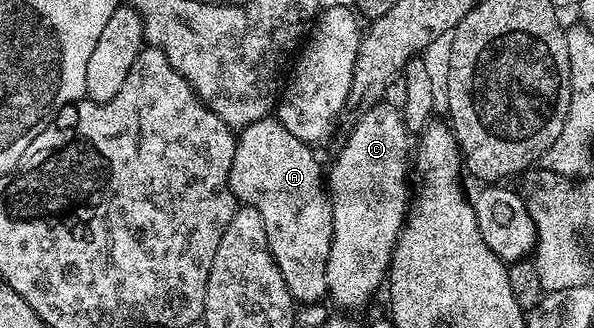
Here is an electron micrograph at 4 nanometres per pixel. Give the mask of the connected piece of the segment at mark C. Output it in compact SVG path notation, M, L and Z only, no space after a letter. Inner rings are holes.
M386 104L370 105L369 110L365 111L357 124L354 126L347 142L344 144L339 158L334 162L333 168L327 174L327 188L330 193L330 200L332 202L332 242L331 253L328 254L327 260L327 294L334 302L343 307L340 309L349 310L345 308L359 308L365 305L369 298L378 290L379 286L384 285L386 281L390 258L393 256L393 248L400 236L401 230L404 227L405 217L409 209L409 193L407 194L407 186L405 180L407 178L407 158L411 156L411 144L409 148L409 140L411 140L410 133L407 132L404 117L401 116L398 109L394 109Z

